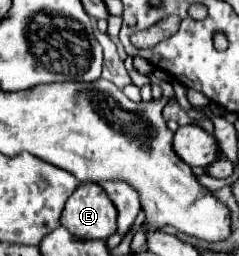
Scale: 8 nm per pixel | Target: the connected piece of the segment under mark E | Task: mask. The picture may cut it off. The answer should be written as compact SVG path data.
M80 183L66 201L62 227L78 239L108 239L116 233L116 207L98 183Z

